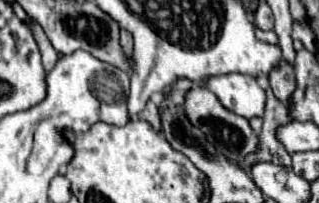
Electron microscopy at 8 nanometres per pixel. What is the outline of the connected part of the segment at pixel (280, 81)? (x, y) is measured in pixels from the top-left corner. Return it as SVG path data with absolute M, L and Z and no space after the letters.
M281 61L279 67L275 71L271 71L269 83L271 83L271 89L277 95L277 99L289 107L289 99L293 97L293 91L297 89L293 67Z

